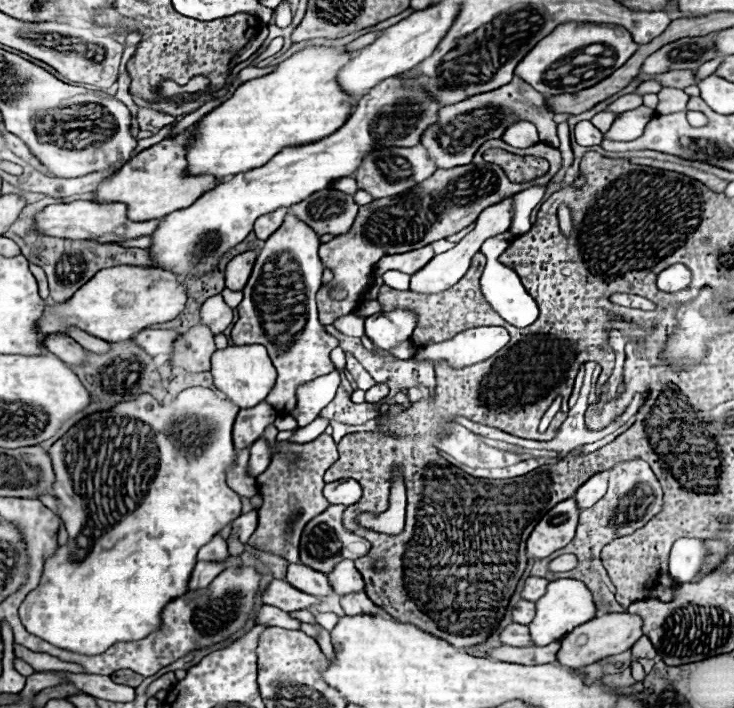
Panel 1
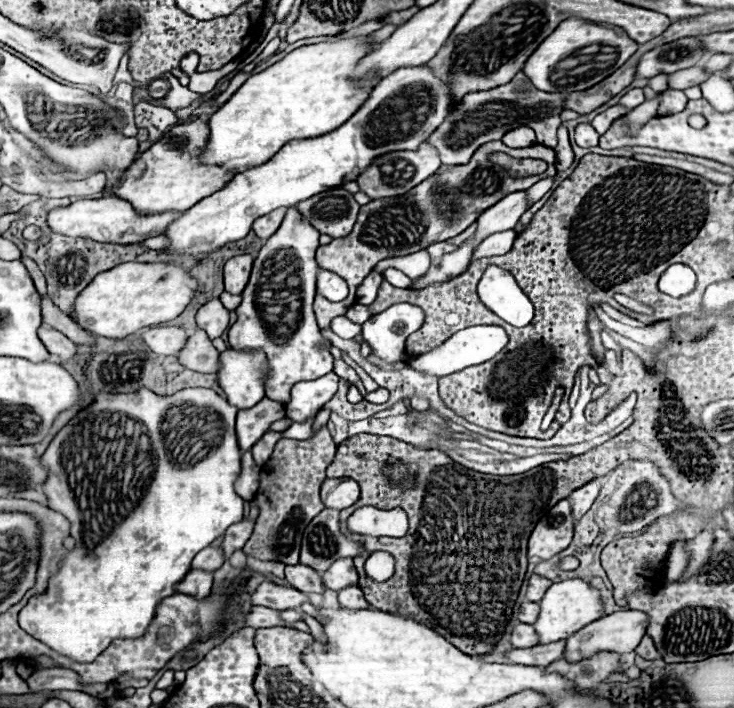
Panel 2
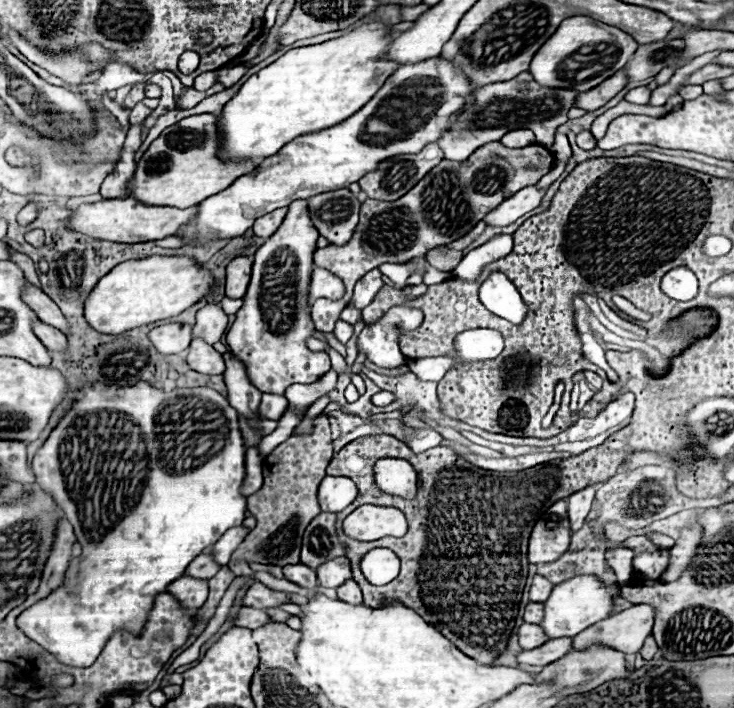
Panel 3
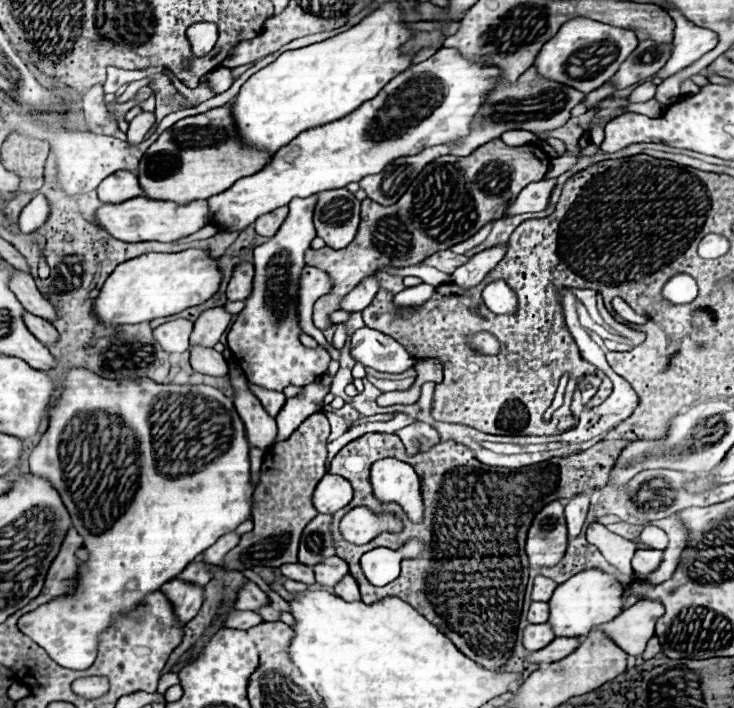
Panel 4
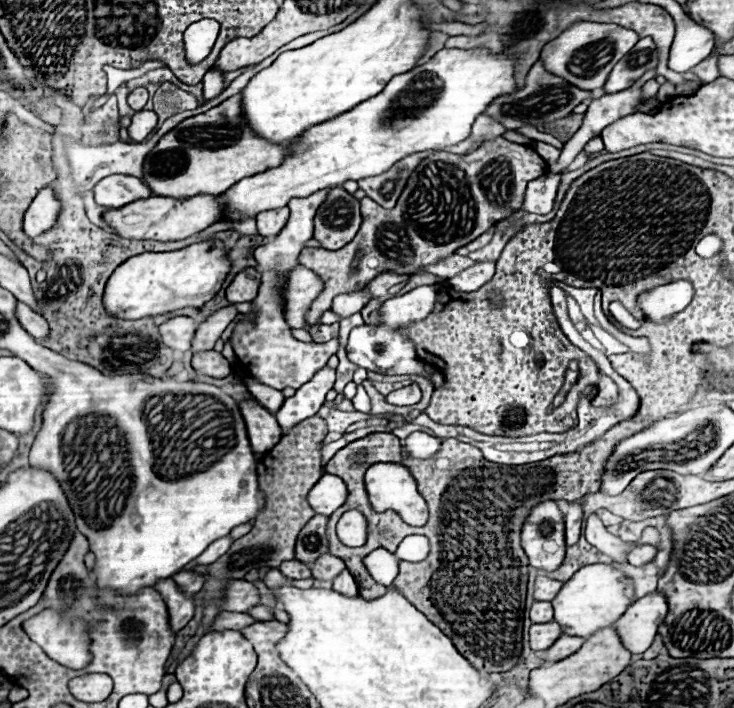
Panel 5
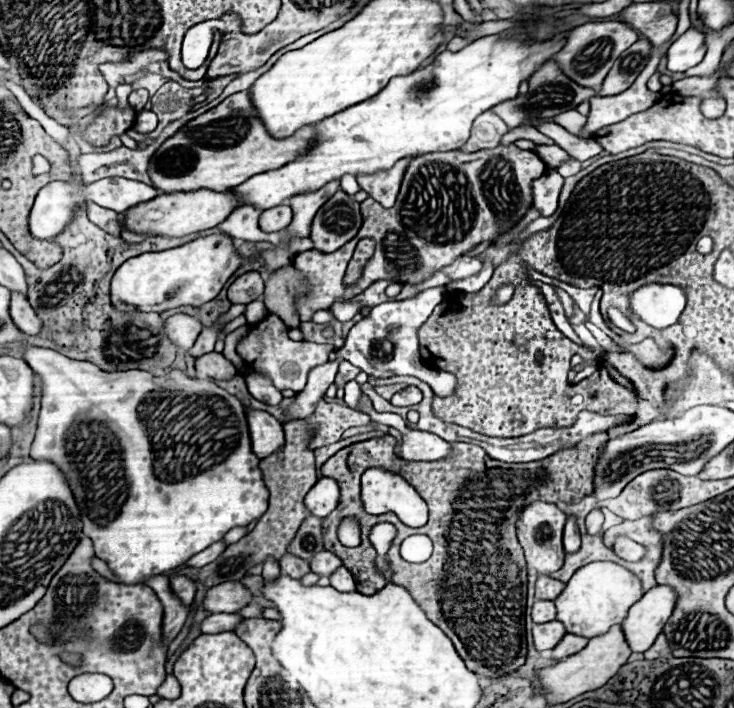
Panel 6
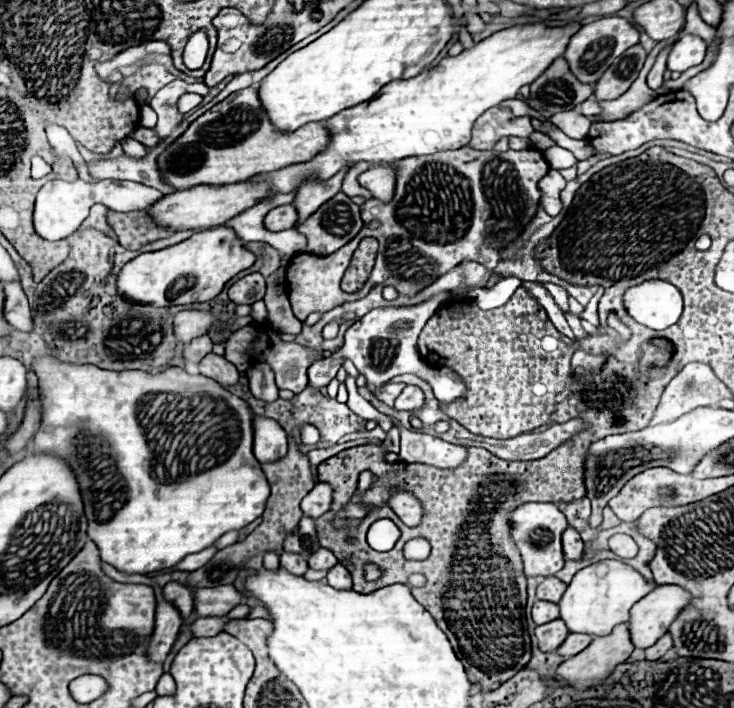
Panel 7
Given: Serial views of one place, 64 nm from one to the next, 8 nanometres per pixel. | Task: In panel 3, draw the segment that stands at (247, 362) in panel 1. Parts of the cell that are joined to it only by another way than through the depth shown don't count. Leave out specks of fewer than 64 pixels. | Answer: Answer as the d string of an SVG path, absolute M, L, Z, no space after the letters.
M232 352L224 354L224 362L226 362L226 372L222 376L224 376L226 388L228 388L228 402L245 418L254 418L254 421L248 422L251 427L262 429L261 440L264 436L272 433L278 423L274 420L269 420L269 423L260 423L261 417L257 410L260 406L262 392L256 386L252 386L248 372L246 372L246 364L238 356L234 356Z

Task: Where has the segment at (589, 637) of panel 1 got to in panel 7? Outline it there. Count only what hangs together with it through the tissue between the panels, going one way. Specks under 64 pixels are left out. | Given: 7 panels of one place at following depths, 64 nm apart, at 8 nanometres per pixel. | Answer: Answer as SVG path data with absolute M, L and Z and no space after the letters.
M656 586L630 610L628 630L634 648L650 648L690 602L690 594L680 586Z

